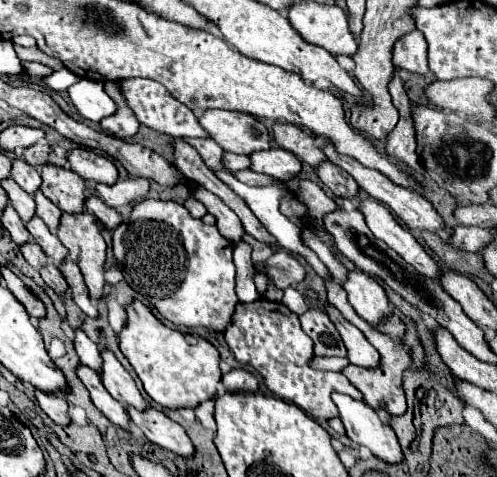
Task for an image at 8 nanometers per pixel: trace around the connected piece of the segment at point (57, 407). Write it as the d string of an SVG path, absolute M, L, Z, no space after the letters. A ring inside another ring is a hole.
M35 390L35 398L41 406L41 410L55 422L55 424L61 424L61 426L69 426L71 424L71 418L67 414L67 402L59 396L53 396L53 394L45 394L41 390Z

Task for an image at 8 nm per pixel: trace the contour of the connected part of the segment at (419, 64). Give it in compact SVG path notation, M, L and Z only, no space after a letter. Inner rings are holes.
M413 30L397 44L393 46L393 64L395 68L409 70L415 74L427 74L429 72L429 62L427 62L427 42L419 30Z

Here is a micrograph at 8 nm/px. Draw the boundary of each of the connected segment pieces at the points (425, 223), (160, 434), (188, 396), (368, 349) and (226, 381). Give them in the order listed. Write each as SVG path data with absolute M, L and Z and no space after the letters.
M325 140L323 142L323 146L321 146L321 150L323 150L323 154L327 156L327 160L329 162L333 162L333 164L337 164L337 166L341 166L345 172L349 172L353 178L355 178L355 182L359 184L359 188L361 190L365 190L371 198L375 198L377 202L381 202L381 204L385 204L391 212L395 212L409 228L417 228L417 230L431 230L431 232L437 232L439 228L443 228L443 222L441 222L441 216L435 212L435 208L419 194L419 192L413 192L413 190L409 190L409 188L403 188L403 186L399 186L399 184L395 184L393 180L389 180L385 174L381 174L379 170L373 170L373 168L367 168L367 166L361 166L361 162L357 162L355 158L349 158L349 156L345 156L345 154L339 154L335 148L333 148L333 144L329 142L329 140Z
M135 408L127 410L131 416L131 422L147 436L149 442L175 452L177 456L191 460L195 454L195 446L189 440L187 432L173 420L169 420L163 412L149 408L145 412L139 412Z
M135 300L127 306L127 316L129 322L127 326L121 330L119 334L119 346L121 352L125 354L125 358L129 360L129 364L133 366L133 370L137 372L137 376L143 382L145 392L163 408L171 408L171 410L179 410L179 408L197 408L199 404L203 404L205 400L213 400L217 394L221 394L221 368L219 368L219 352L215 350L213 344L209 344L205 338L197 336L197 334L181 334L177 330L171 330L167 326L163 326L153 314L151 308L145 306L143 302Z
M329 302L325 304L325 312L329 314L331 322L337 324L337 330L345 342L345 348L347 348L349 362L355 366L363 366L363 368L375 368L379 364L379 354L369 344L369 340L349 320L341 318L341 312L335 306L331 306Z
M229 370L223 376L223 386L227 392L257 392L259 380L247 370Z

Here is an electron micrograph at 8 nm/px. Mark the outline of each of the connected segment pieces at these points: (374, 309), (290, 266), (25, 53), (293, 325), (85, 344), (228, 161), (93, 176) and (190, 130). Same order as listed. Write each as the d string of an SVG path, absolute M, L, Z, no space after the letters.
M361 270L349 272L349 278L343 284L343 288L355 312L365 322L369 322L369 326L375 326L375 330L381 324L381 320L387 320L393 314L385 290L369 274Z
M275 252L269 260L267 260L267 270L265 274L269 274L275 282L277 288L285 290L293 284L299 284L305 278L305 268L303 264L293 258L291 254L283 254L283 252Z
M15 44L15 52L17 52L17 56L19 56L21 60L41 62L41 64L45 64L45 66L53 68L53 70L63 68L63 62L61 62L61 60L57 60L57 58L51 58L51 56L43 54L39 48L23 48L23 46L17 46L17 44Z
M259 298L251 304L237 304L233 324L225 330L225 342L229 344L237 362L247 368L253 368L261 376L269 392L273 392L281 400L293 402L317 420L331 420L339 416L337 406L331 400L333 392L349 394L351 398L361 400L361 392L355 390L351 382L347 382L343 372L311 368L311 360L315 356L313 342L301 330L299 316L281 302Z
M81 330L75 332L75 350L83 366L89 366L97 374L101 374L101 352L95 342L91 342Z
M225 152L225 154L223 154L223 162L225 162L225 168L229 168L229 170L249 168L249 158L247 158L247 156L231 154L231 152Z
M89 148L71 150L67 160L71 164L71 170L77 172L83 180L95 180L95 182L109 184L109 186L113 182L117 182L115 164L109 158L97 154L93 150L89 150Z
M123 78L117 84L121 90L121 96L125 98L125 104L129 104L129 110L133 112L133 116L141 126L147 126L159 134L165 134L167 138L207 136L207 132L199 126L197 116L185 104L177 102L177 98L173 98L173 94L169 94L169 90L159 82L151 78Z

